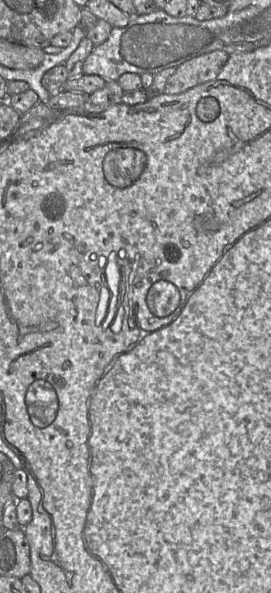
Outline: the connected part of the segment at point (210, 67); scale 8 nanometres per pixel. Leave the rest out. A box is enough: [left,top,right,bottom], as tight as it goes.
[164,50,228,94]

